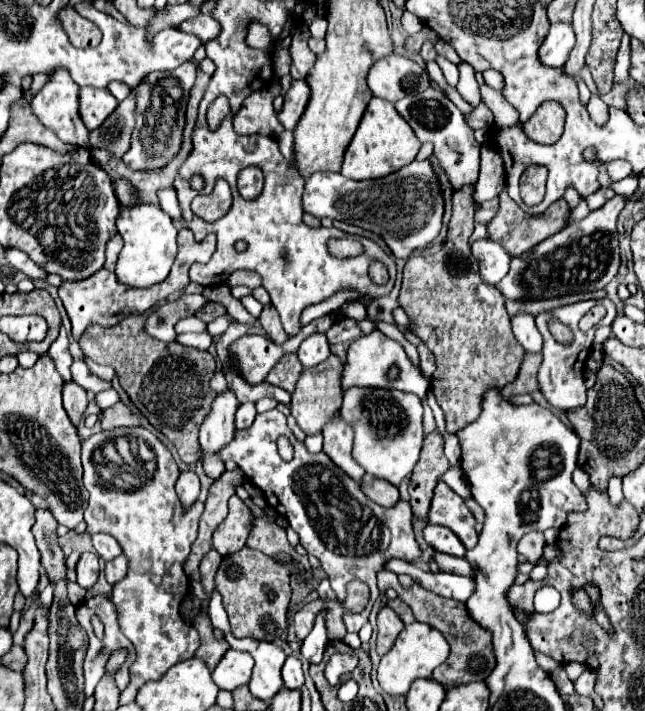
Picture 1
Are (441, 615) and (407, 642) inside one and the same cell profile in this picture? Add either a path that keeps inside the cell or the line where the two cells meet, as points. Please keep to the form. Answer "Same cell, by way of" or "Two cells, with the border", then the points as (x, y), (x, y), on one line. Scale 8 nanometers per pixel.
Two cells, with the border (415, 621), (424, 622), (438, 628), (450, 646), (449, 657), (441, 666), (435, 668), (432, 677)

